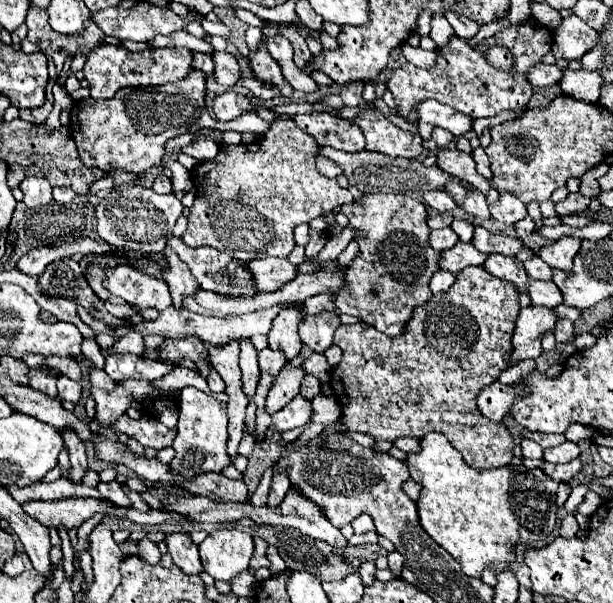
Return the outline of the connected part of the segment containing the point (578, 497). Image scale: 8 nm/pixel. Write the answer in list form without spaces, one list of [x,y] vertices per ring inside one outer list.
[[[580,485],[576,488],[573,488],[568,499],[564,503],[564,508],[568,513],[575,513],[577,507],[582,502],[584,496],[589,491],[589,488],[585,485]]]

